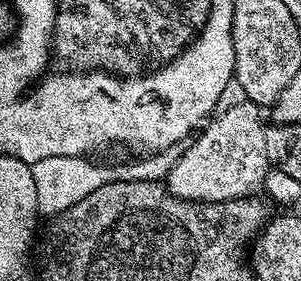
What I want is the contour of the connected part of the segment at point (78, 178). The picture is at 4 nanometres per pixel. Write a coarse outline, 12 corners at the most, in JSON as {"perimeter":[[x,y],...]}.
{"perimeter":[[176,144],[132,163],[85,156],[31,164],[37,210],[51,217],[104,184],[156,181],[180,159]]}

